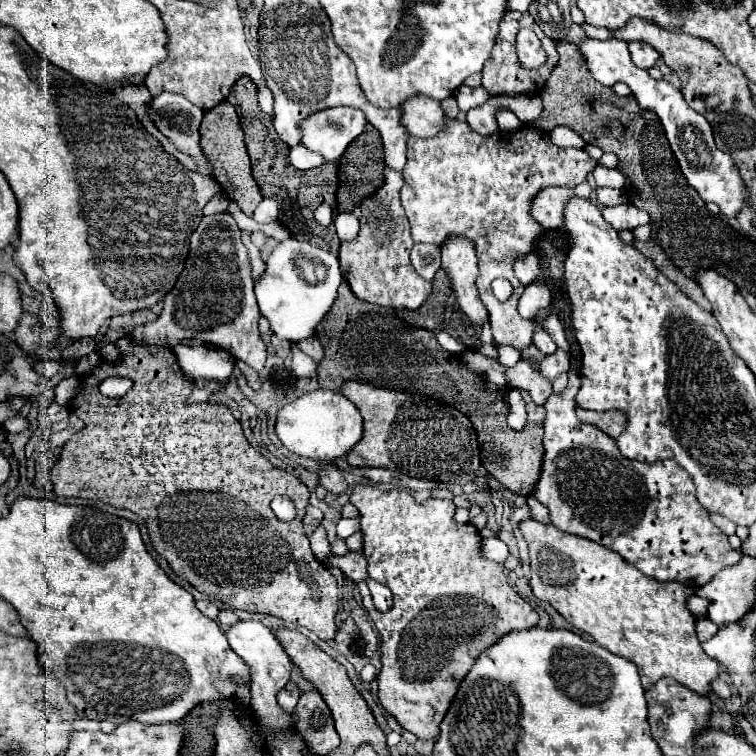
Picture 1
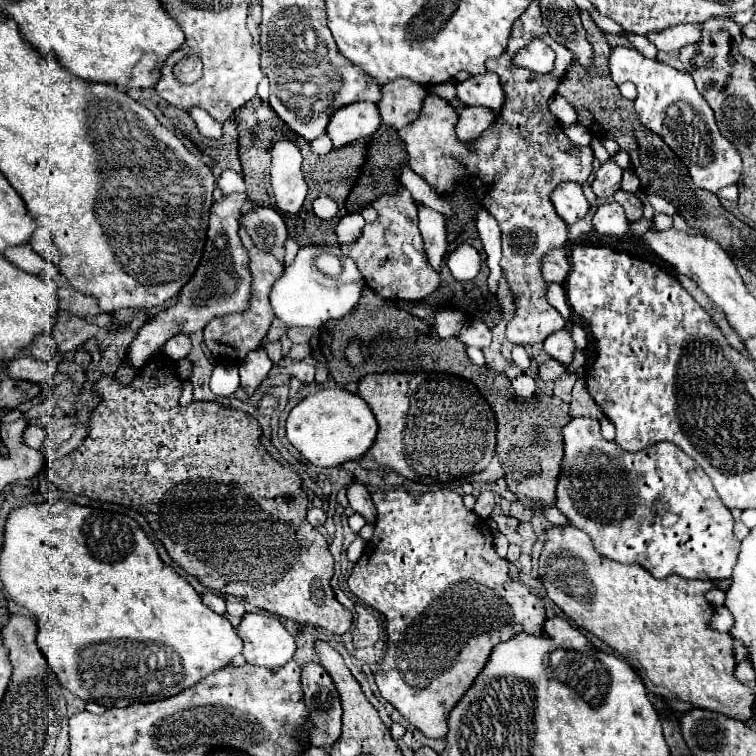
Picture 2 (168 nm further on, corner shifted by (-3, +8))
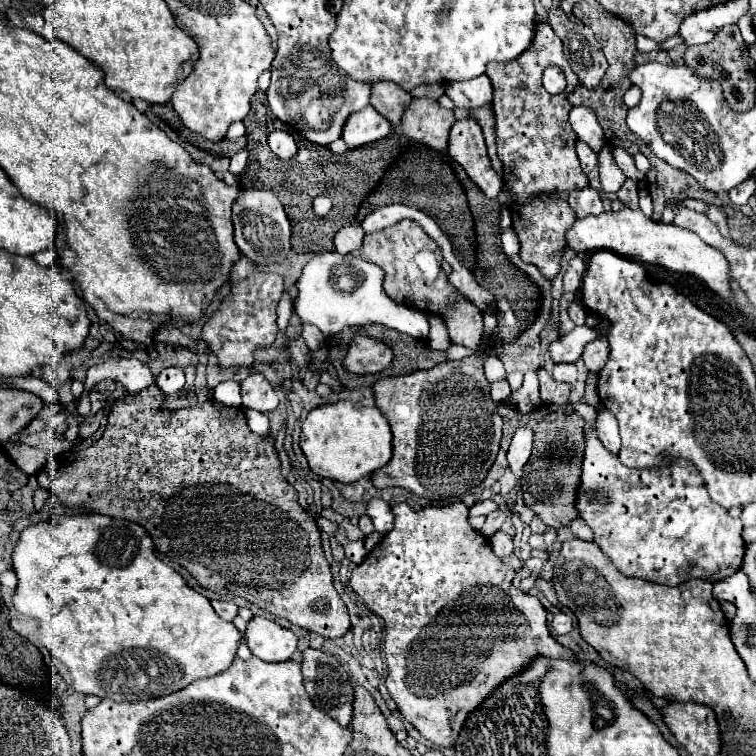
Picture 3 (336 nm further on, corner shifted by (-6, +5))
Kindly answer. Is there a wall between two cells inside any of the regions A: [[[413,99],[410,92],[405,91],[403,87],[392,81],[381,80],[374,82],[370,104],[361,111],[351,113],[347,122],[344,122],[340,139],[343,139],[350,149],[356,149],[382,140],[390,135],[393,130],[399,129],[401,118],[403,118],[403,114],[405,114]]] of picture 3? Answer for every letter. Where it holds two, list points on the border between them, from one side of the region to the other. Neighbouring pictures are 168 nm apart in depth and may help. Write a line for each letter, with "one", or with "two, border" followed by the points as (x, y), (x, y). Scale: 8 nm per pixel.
A: two, border (369, 104), (383, 116), (394, 129)

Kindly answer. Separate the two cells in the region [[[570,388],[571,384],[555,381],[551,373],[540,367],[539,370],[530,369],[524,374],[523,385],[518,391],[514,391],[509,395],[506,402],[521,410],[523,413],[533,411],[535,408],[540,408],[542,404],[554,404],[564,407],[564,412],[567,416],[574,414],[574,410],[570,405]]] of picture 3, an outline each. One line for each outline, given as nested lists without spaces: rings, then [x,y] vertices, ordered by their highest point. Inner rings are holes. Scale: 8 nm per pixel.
[[[540,367],[538,370],[539,394],[542,404],[554,404],[564,407],[567,416],[574,414],[570,405],[570,388],[571,384],[555,381],[551,373]]]
[[[530,369],[524,374],[523,385],[518,391],[512,392],[506,402],[523,413],[540,408],[542,402],[539,394],[539,385],[538,370]]]

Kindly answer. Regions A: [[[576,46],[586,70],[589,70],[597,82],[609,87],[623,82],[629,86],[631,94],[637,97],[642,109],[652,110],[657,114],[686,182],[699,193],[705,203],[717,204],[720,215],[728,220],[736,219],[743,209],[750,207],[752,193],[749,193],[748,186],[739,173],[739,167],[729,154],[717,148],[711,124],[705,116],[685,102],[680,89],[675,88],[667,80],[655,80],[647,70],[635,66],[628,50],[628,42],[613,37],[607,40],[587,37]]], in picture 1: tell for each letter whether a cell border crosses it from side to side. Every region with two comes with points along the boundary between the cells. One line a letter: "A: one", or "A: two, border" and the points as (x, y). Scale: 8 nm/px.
A: one

